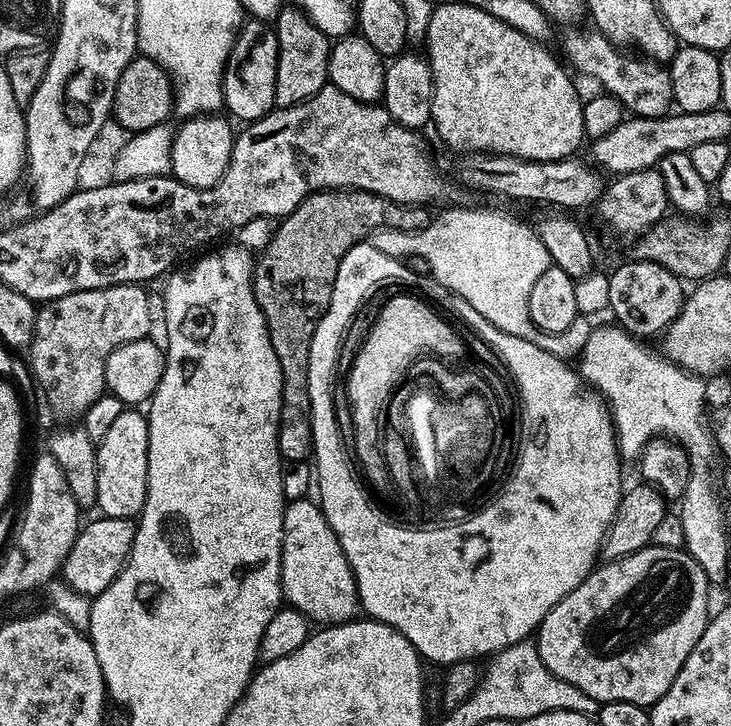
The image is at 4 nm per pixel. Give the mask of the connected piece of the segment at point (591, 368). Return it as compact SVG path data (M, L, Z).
M618 326L611 327L598 328L589 334L584 344L584 361L578 368L585 381L610 405L621 453L625 457L639 457L644 443L657 434L667 434L680 442L698 435L705 381L654 362L629 333Z

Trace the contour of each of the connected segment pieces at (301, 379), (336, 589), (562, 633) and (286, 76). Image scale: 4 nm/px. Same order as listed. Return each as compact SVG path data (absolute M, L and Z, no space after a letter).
M315 192L299 204L288 216L283 217L279 221L280 229L272 236L272 241L268 244L268 268L266 268L266 278L274 278L274 288L276 294L266 294L270 299L274 300L274 306L262 306L264 309L264 322L268 326L274 326L274 334L276 341L272 343L274 346L274 354L278 358L278 366L282 370L282 398L280 399L280 454L285 461L288 462L304 462L313 455L314 437L312 434L312 422L308 415L308 371L310 370L310 352L306 352L306 346L310 346L314 334L310 334L310 330L316 327L310 324L310 320L306 316L298 316L298 332L296 336L292 336L292 340L284 340L284 332L280 332L278 328L284 326L280 322L288 322L290 318L290 302L292 298L296 298L294 288L300 284L290 284L290 282L300 282L302 278L310 280L316 278L314 282L335 282L338 278L338 266L342 262L342 258L355 244L361 243L360 236L371 233L377 227L378 221L375 216L380 216L384 212L385 205L377 202L375 199L369 198L364 194L331 194L327 192Z
M294 502L284 510L284 550L280 554L282 596L301 612L301 617L309 616L320 626L339 626L353 619L356 608L358 612L356 579L319 503L308 503Z
M649 546L633 556L601 563L554 610L550 610L550 614L546 614L535 633L534 643L544 665L600 704L657 704L666 690L670 690L674 678L678 678L678 670L682 670L686 658L690 658L690 650L698 646L698 638L702 638L708 625L710 576L687 551L672 553L656 547Z
M285 6L280 9L274 21L274 37L278 42L278 86L276 87L276 108L292 108L295 104L304 104L318 90L329 83L328 59L332 53L332 44L318 26L301 8Z

